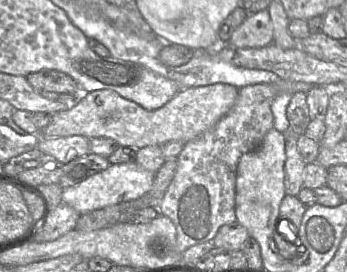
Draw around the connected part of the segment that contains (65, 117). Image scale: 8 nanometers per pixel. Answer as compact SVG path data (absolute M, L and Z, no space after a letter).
M223 83L181 89L164 106L156 110L146 110L139 104L121 97L113 90L105 89L88 93L82 92L73 107L52 114L49 125L40 130L38 135L41 138L57 138L75 135L85 136L89 139L106 137L115 140L119 146L130 147L134 150L152 145L162 146L171 141L186 143L208 131L226 115L235 104L238 91L236 87Z

